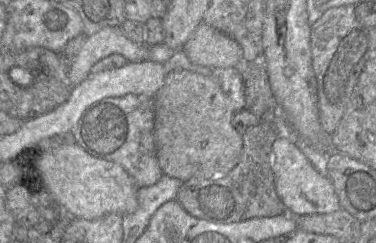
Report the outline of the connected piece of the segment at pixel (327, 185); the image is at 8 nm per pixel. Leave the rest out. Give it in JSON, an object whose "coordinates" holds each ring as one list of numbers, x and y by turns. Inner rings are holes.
{"coordinates":[[278,137,273,144,272,169,275,176,276,191,286,211,294,215,315,215,333,213,341,209,329,176,321,175,302,150,286,137]]}

